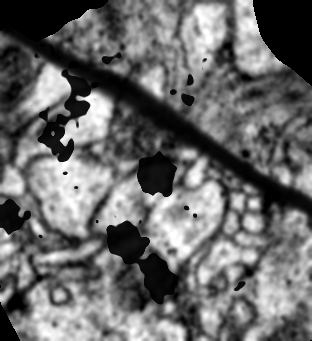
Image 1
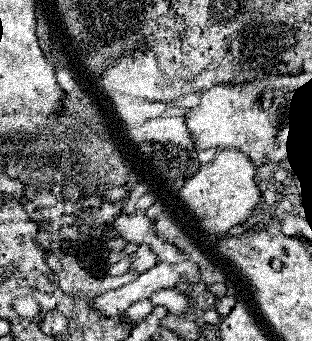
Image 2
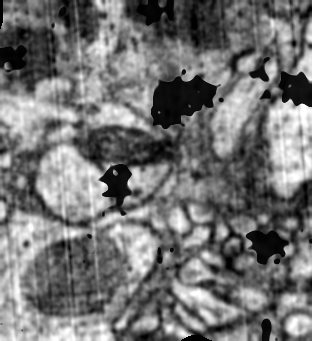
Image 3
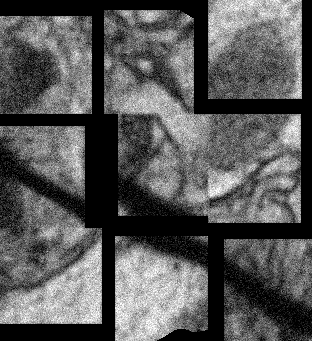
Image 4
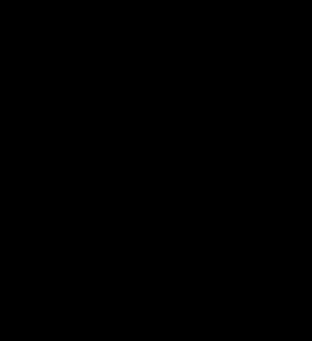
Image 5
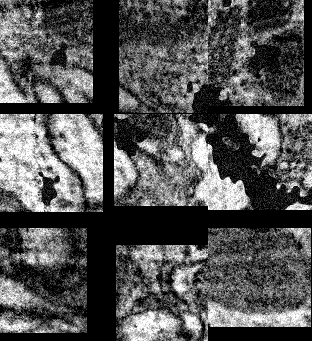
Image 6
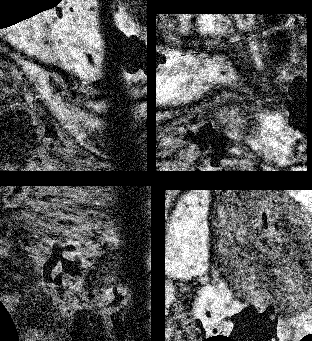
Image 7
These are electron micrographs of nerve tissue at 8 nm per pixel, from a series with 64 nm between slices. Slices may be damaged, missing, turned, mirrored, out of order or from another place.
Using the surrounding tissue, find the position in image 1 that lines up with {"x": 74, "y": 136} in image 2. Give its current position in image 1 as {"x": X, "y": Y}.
{"x": 233, "y": 125}

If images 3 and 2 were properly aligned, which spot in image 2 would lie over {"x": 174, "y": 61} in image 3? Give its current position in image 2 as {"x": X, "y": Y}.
{"x": 115, "y": 72}

